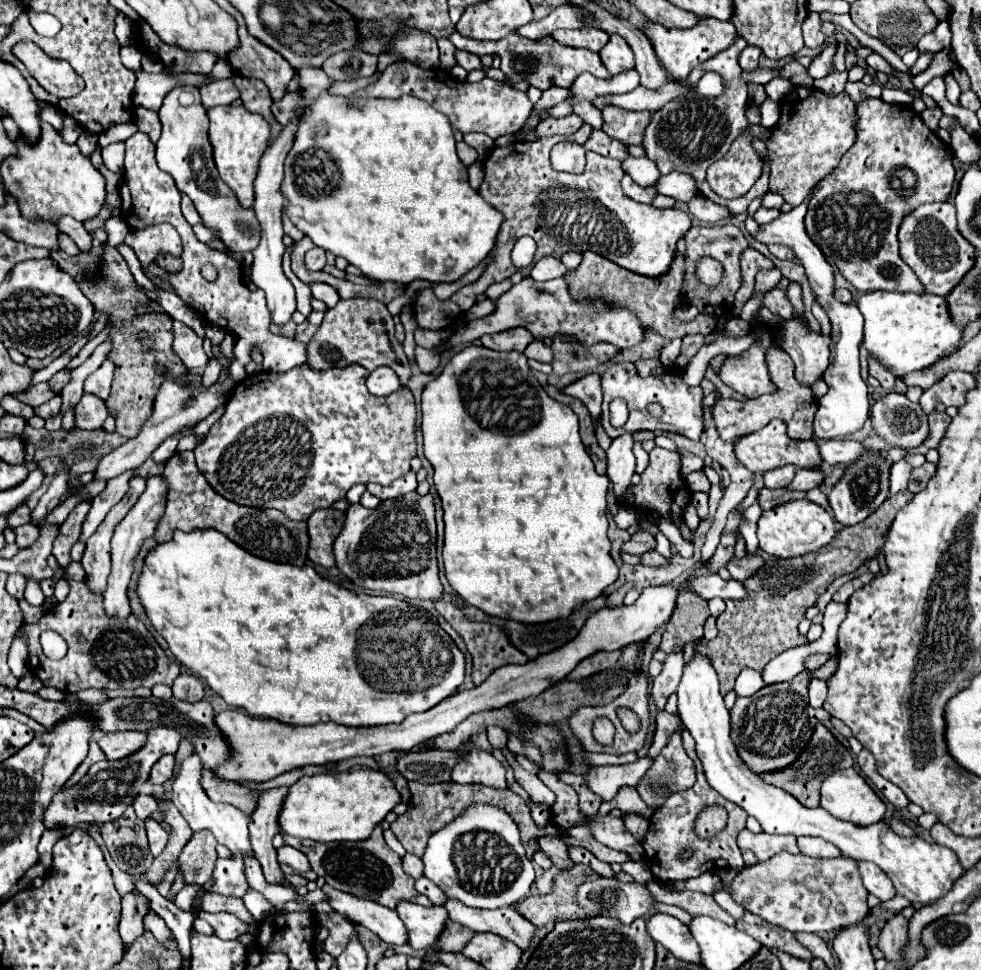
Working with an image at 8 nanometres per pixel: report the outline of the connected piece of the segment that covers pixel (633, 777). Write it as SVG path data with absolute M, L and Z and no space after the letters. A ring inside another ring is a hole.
M642 757L630 765L604 765L604 767L590 767L584 775L588 789L602 797L602 801L612 801L620 787L636 787L642 775L652 767L654 759Z

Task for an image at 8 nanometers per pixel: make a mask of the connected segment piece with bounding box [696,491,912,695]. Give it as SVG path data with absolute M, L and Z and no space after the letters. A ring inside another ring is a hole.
M900 491L898 495L888 497L876 513L864 519L864 523L858 523L856 527L844 527L842 531L838 531L832 543L816 553L794 559L776 559L770 555L762 555L766 559L766 565L744 583L748 595L740 601L726 601L726 611L718 617L718 637L712 641L696 643L696 651L704 651L712 657L712 665L720 677L722 695L734 689L734 681L744 667L762 671L766 663L782 651L808 643L808 639L798 633L798 623L804 619L804 611L816 603L816 599L838 575L856 571L862 563L866 563L882 549L884 535L896 511L904 507L910 497L910 491Z

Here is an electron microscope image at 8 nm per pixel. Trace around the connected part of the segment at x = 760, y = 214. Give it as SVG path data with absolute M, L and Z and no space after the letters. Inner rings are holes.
M760 207L760 209L754 213L754 219L756 219L760 225L764 225L764 223L772 223L772 219L776 219L776 215L780 215L778 209L764 209L764 207Z

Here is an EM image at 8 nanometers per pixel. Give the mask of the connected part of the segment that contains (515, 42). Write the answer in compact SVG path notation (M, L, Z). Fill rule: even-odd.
M508 35L502 41L470 41L468 49L476 55L488 55L488 53L498 53L502 59L502 73L508 77L510 85L516 85L518 81L526 81L532 87L538 89L548 89L552 85L558 87L570 87L572 79L576 79L580 73L592 73L594 77L610 77L610 73L604 69L598 53L588 51L588 49L576 49L576 47L564 47L562 43L556 43L550 35L544 39L536 39L536 43L532 43L532 39L524 39L522 35Z

